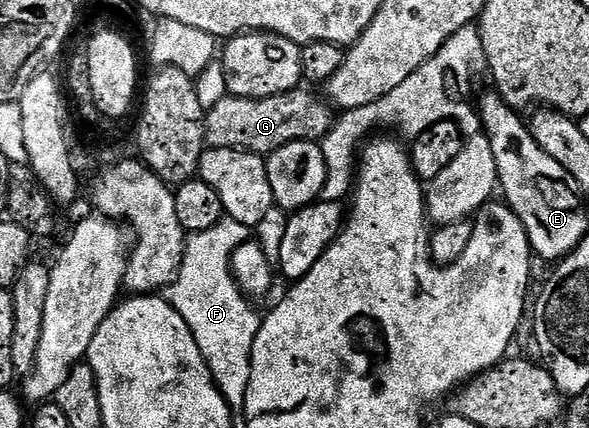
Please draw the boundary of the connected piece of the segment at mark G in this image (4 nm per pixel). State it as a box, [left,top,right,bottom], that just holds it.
[205,91,335,158]

